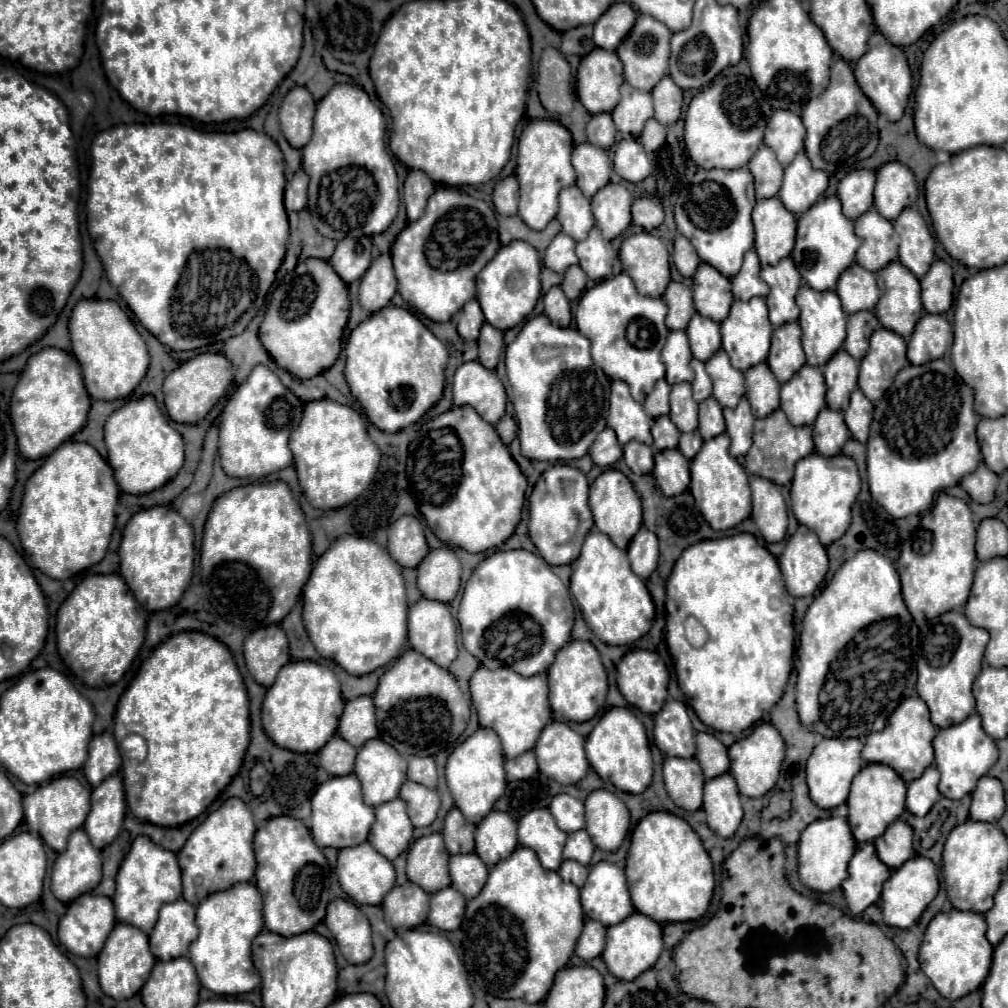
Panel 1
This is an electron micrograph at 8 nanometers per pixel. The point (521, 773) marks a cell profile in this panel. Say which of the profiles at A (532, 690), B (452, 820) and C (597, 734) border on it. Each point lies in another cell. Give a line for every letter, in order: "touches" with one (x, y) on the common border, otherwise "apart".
A: touches (519, 754)
B: apart
C: apart

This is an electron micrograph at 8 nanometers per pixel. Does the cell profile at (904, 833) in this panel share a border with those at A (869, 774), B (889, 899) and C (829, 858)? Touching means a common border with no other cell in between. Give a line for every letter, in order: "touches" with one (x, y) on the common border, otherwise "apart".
A: touches (886, 828)
B: touches (903, 862)
C: apart

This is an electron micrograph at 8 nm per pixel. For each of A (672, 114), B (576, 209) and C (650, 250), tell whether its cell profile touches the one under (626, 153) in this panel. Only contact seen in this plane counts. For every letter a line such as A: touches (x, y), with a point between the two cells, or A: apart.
A: apart
B: apart
C: apart

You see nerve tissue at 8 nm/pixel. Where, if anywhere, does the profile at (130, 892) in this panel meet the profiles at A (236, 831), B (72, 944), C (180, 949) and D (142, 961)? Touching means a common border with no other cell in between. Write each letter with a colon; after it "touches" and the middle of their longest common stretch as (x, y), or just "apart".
A: touches (180, 874)
B: touches (113, 909)
C: touches (158, 912)
D: touches (133, 926)

